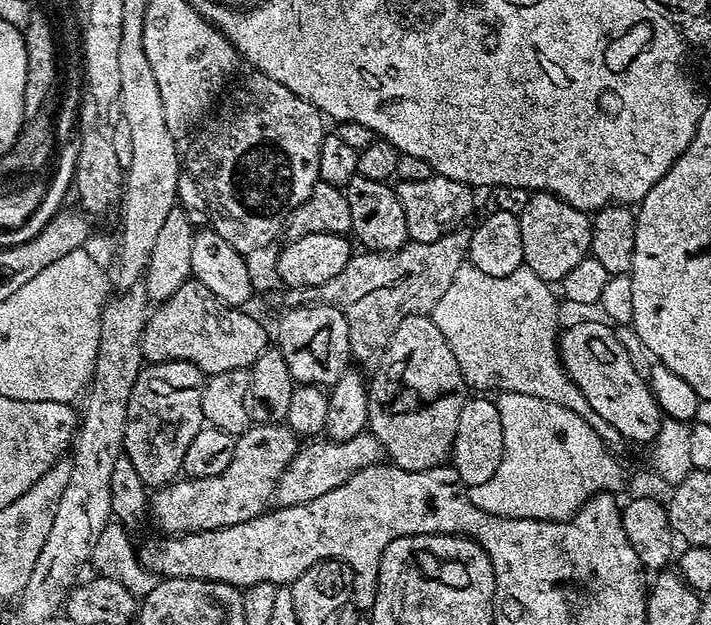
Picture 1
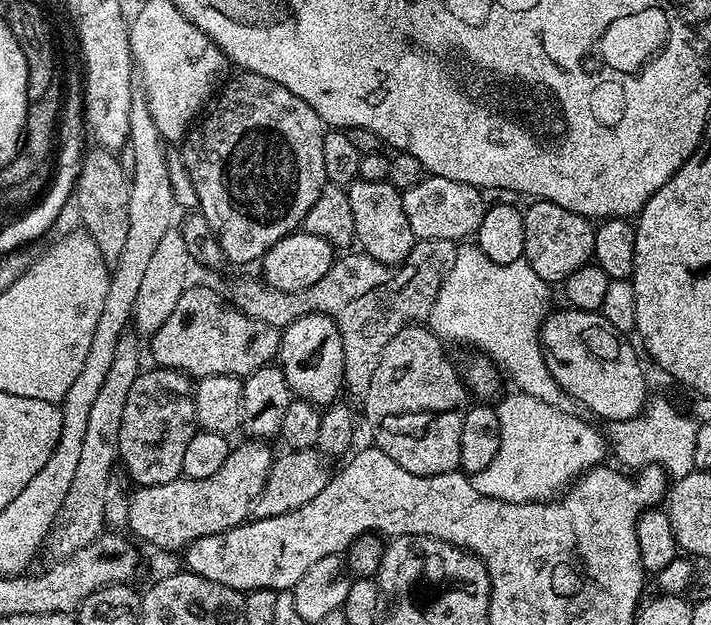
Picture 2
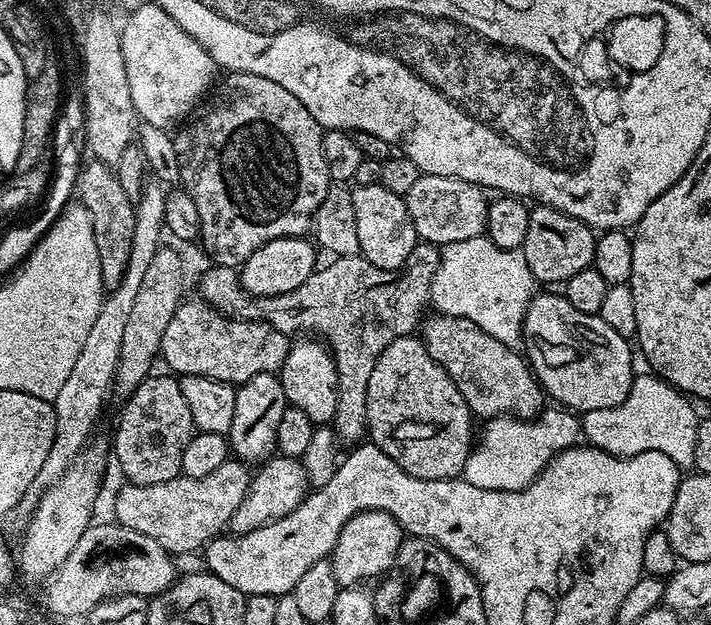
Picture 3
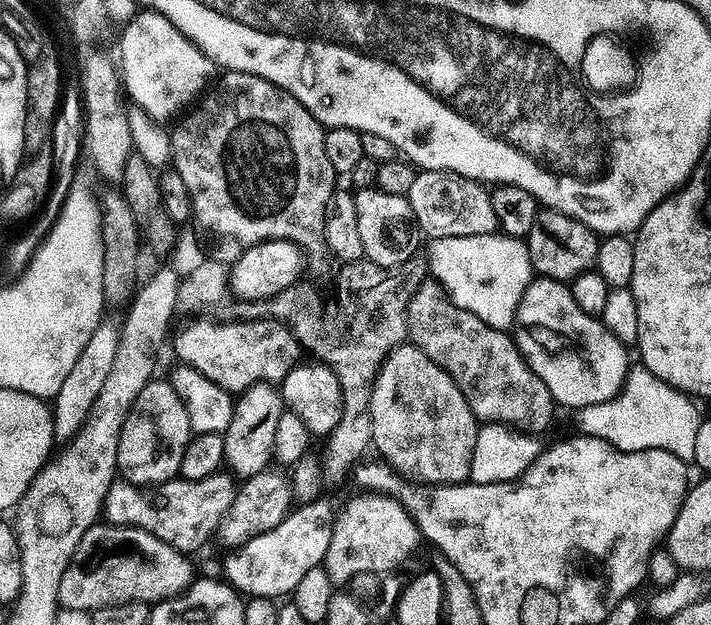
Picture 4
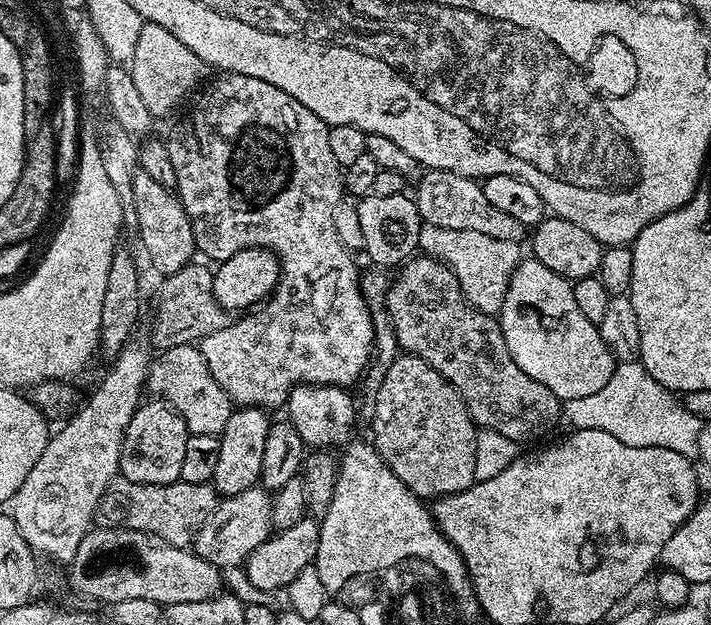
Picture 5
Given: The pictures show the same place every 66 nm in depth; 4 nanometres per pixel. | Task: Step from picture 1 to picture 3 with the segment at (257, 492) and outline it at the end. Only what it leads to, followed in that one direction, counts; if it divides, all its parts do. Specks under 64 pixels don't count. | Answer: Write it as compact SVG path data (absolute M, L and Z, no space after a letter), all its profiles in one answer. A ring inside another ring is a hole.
M230 458L218 466L214 474L206 474L206 478L181 474L170 482L125 483L124 489L116 496L114 520L125 528L154 538L168 553L200 552L209 540L221 535L231 525L234 510L238 510L248 489L249 479L249 469L241 461Z

